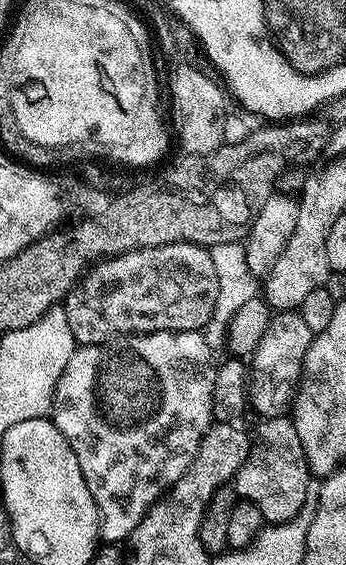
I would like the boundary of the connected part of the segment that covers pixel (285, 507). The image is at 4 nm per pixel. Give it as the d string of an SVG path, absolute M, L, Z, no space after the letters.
M281 415L275 419L262 419L259 424L258 436L256 434L253 436L248 457L234 475L232 486L239 500L256 505L256 509L260 511L267 524L279 525L296 517L296 513L304 505L307 495L311 494L312 472L306 463L304 445L300 445L300 433L296 433L293 418Z

